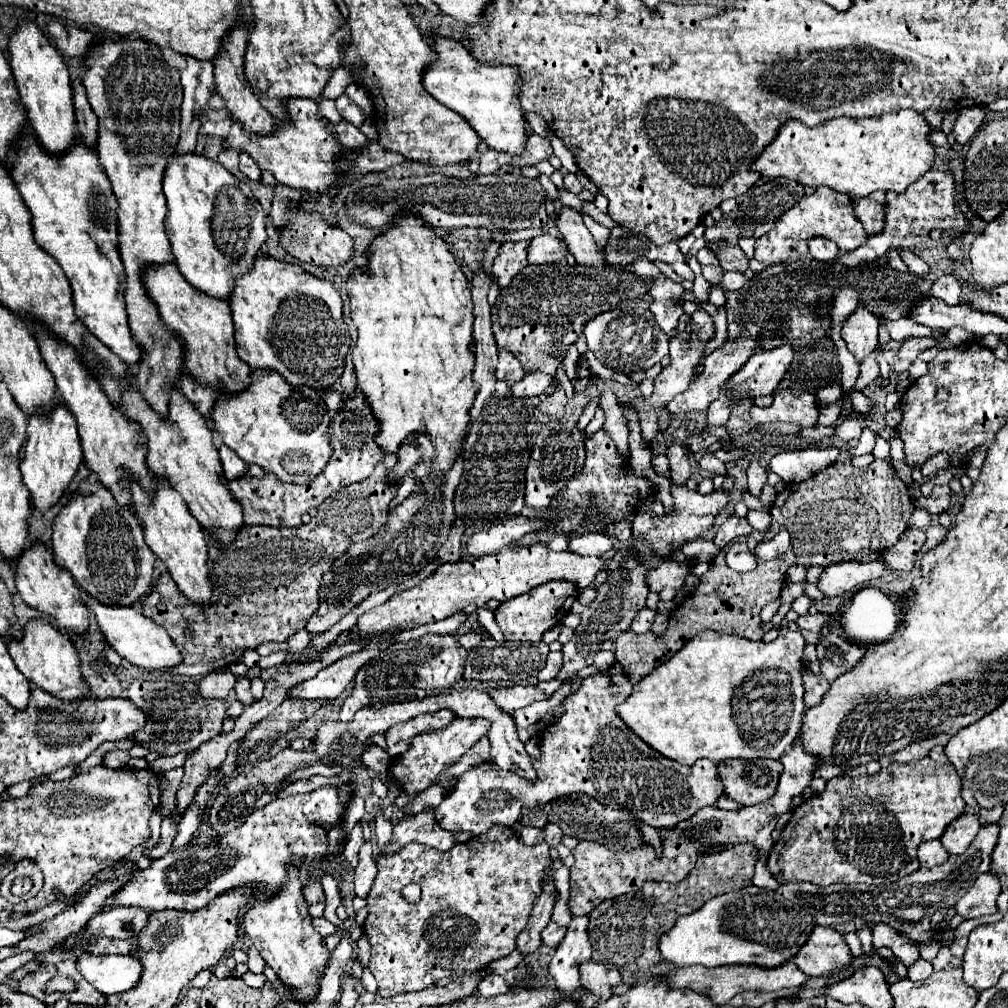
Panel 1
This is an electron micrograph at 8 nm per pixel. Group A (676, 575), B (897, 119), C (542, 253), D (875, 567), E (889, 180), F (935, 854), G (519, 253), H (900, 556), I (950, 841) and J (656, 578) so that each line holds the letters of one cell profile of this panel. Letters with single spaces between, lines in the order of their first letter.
A J
B E
C
D
F
G
H
I

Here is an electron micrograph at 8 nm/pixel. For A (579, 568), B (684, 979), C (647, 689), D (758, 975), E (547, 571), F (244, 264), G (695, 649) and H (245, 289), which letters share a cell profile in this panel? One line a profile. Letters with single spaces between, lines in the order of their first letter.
A E
B D
C G
F
H

